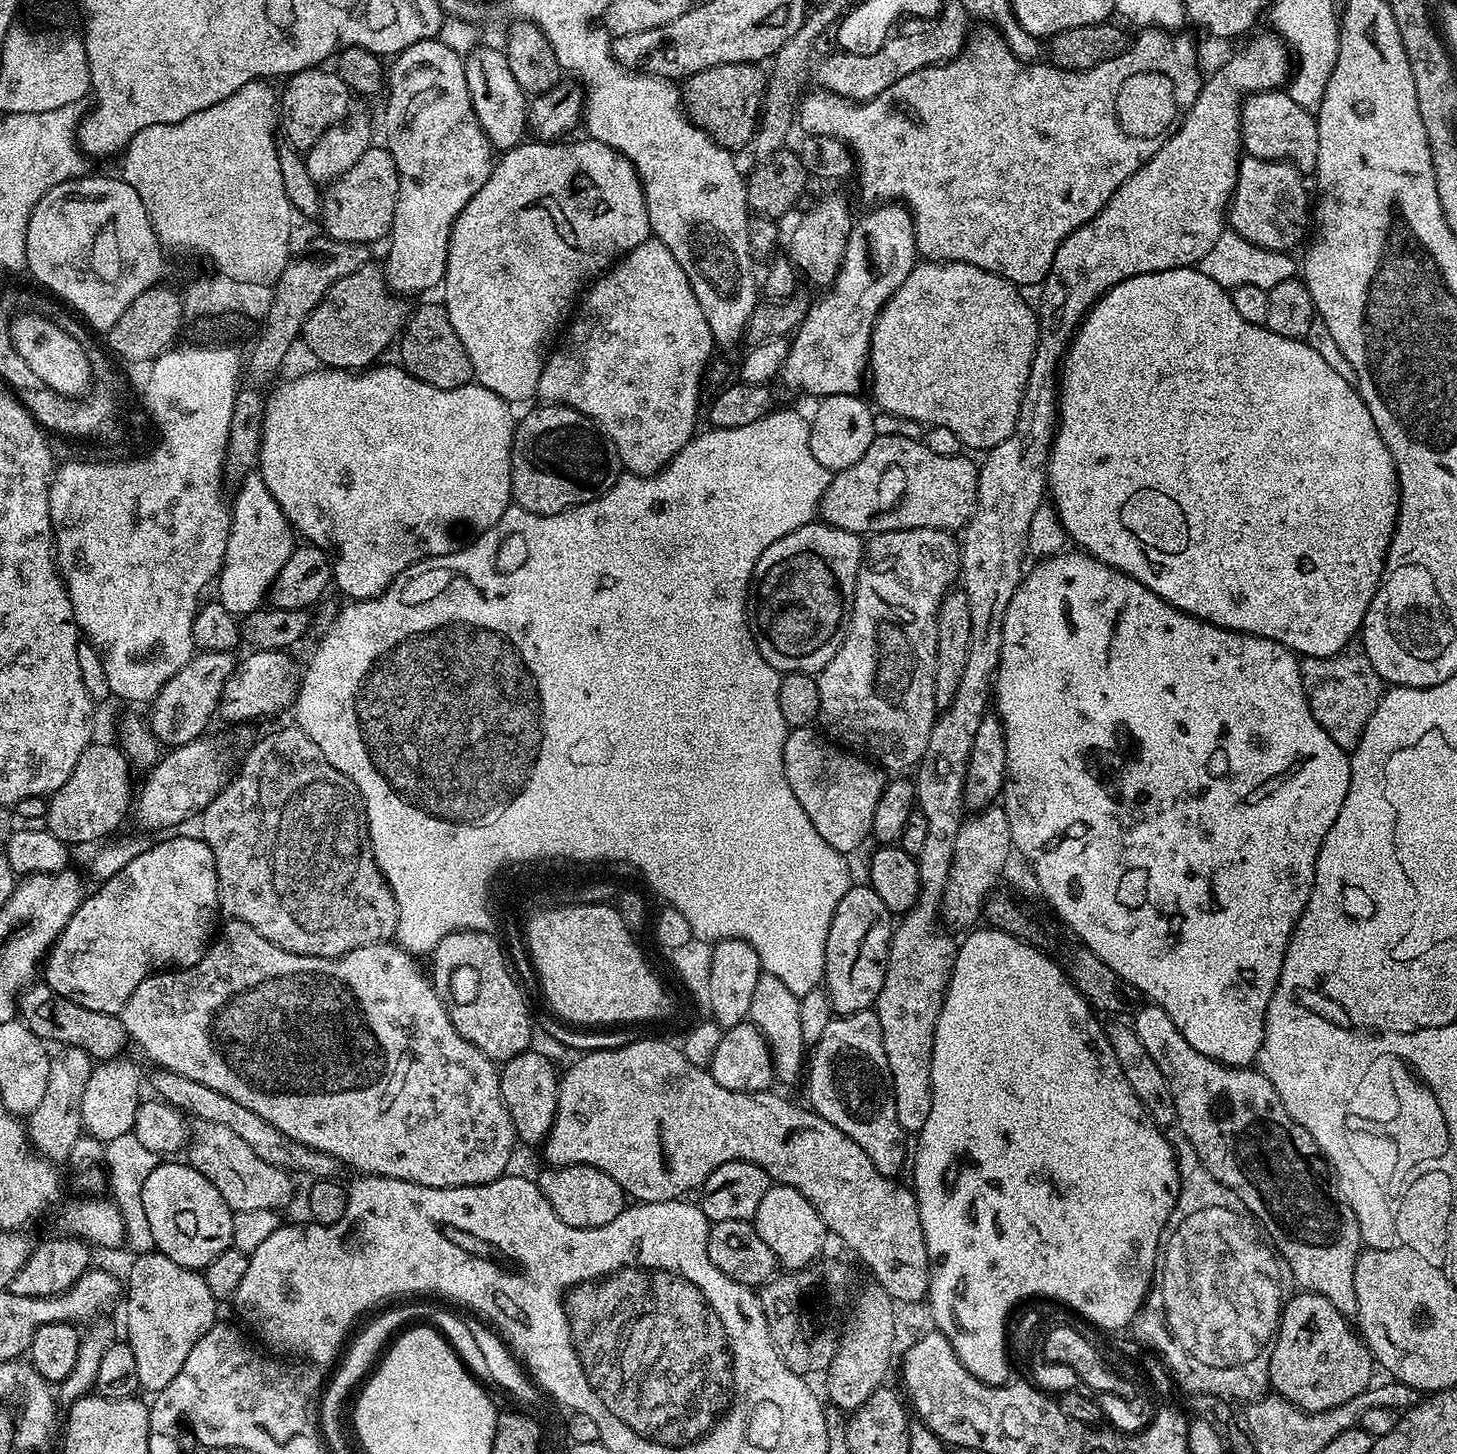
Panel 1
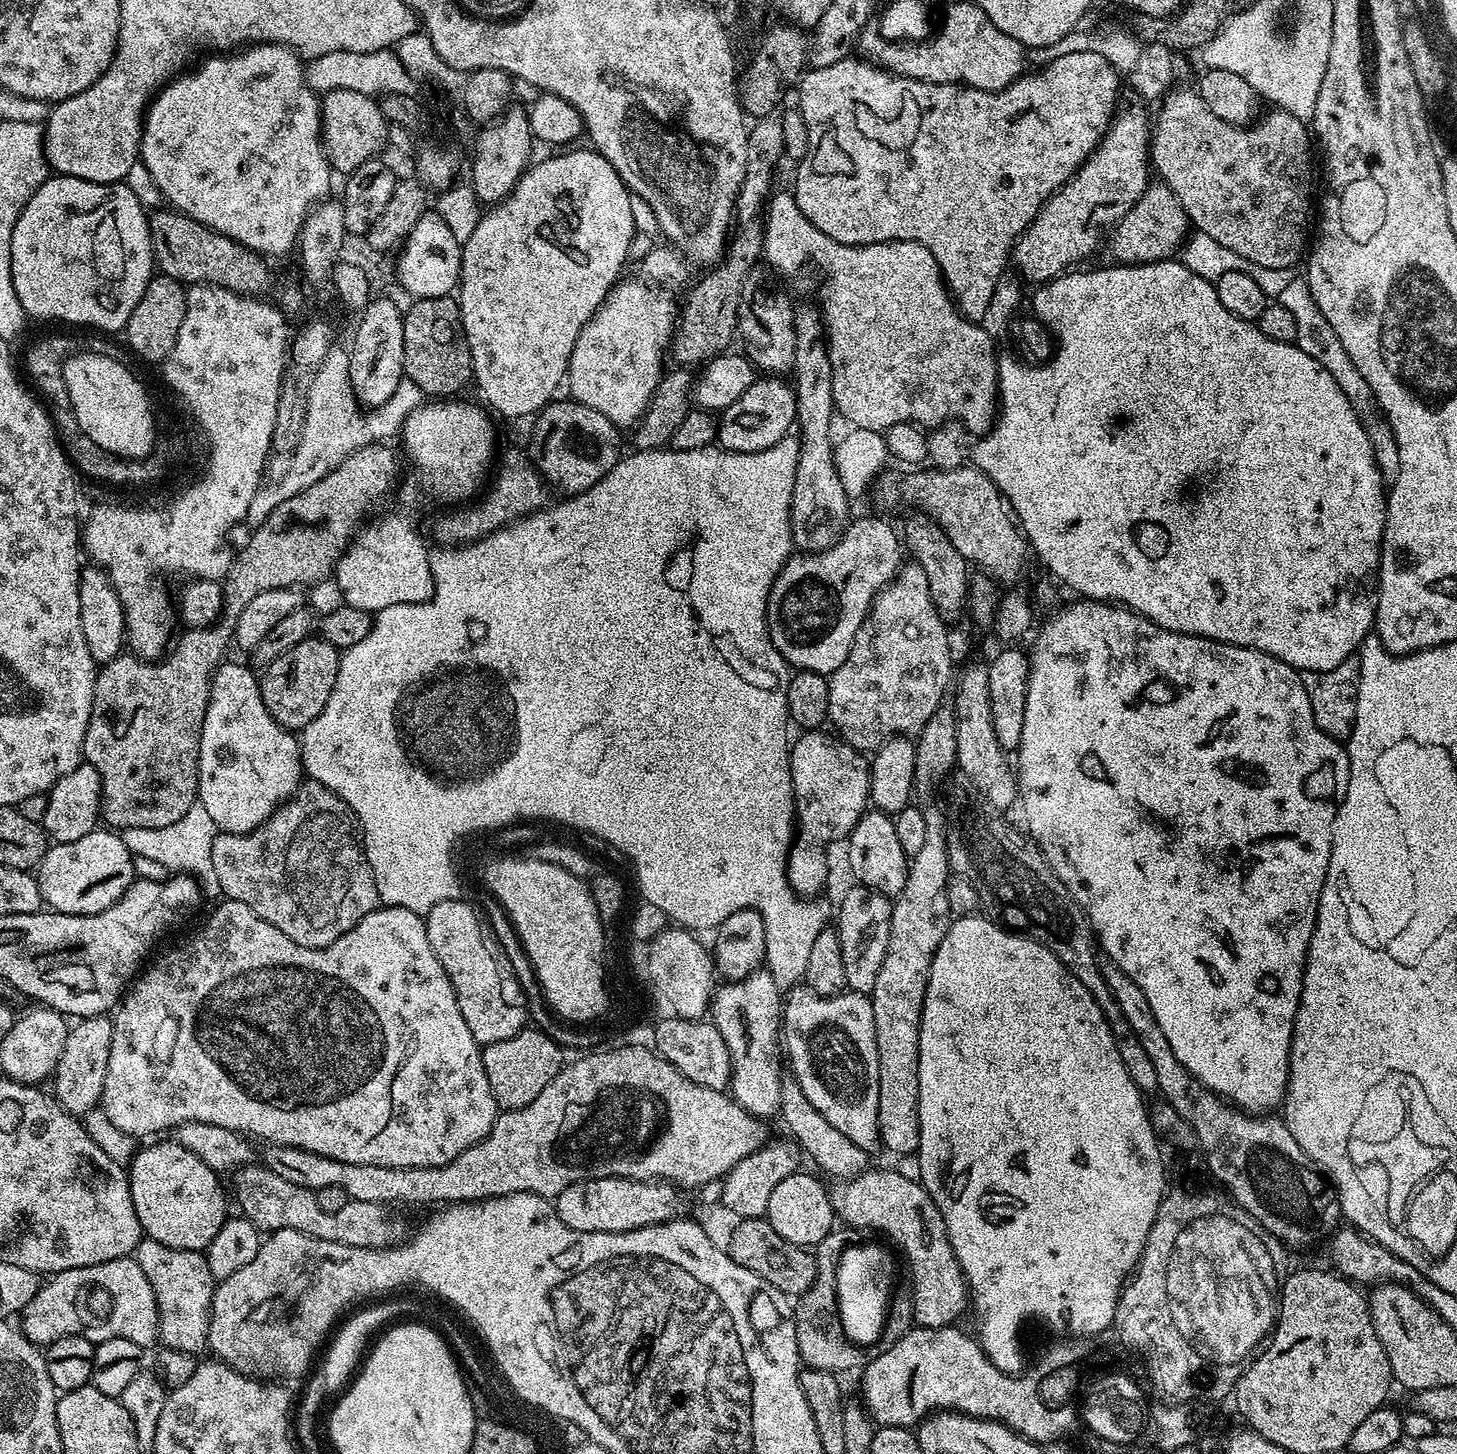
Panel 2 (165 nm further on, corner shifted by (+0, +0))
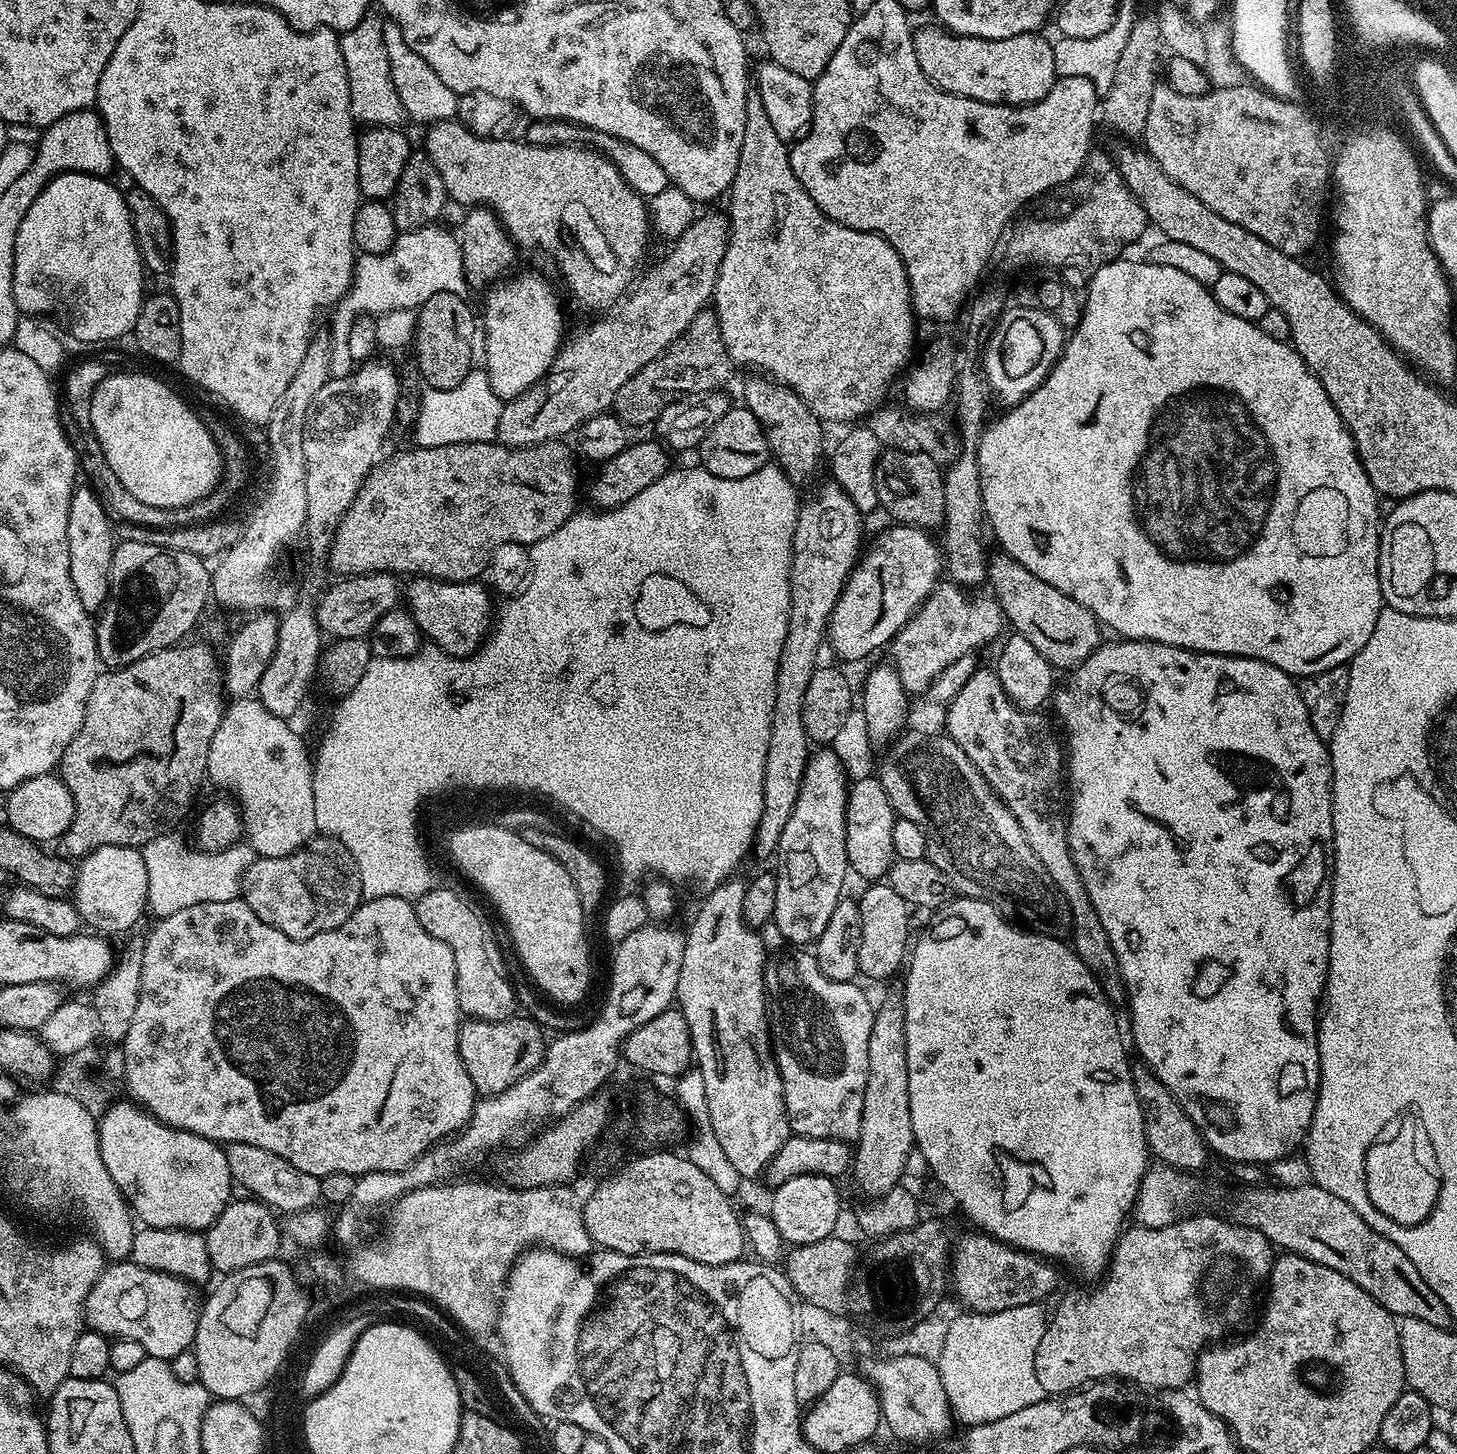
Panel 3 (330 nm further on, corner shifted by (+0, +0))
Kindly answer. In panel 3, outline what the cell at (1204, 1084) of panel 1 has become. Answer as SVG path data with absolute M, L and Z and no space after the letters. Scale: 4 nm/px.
M977 667L976 673L958 690L952 703L947 705L947 735L978 766L989 786L996 791L1000 801L1014 814L1030 842L1030 850L1038 854L1038 862L1046 866L1050 878L1066 898L1072 915L1070 943L1082 962L1096 975L1100 989L1116 1006L1126 1000L1124 979L1120 976L1118 958L1110 946L1106 926L1086 894L1086 886L1074 866L1068 846L1066 823L1066 752L1062 740L1052 733L1052 728L1040 717L1039 711L1023 712L1002 690L1002 682L991 667Z

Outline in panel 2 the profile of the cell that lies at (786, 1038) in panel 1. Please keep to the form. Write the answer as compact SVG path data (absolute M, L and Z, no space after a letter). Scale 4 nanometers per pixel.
M781 1079L780 1085L782 1094L780 1095L779 1119L784 1119L785 1126L792 1131L791 1139L795 1141L807 1159L809 1156L825 1172L823 1173L825 1177L833 1176L833 1181L843 1182L853 1180L856 1176L868 1171L869 1153L864 1152L862 1146L854 1146L854 1142L846 1138L846 1134L834 1130L834 1126L830 1126L830 1122L826 1122L826 1118L822 1118L822 1114L814 1110L814 1105L808 1101L806 1094L802 1094L802 1086L798 1086L796 1079Z

